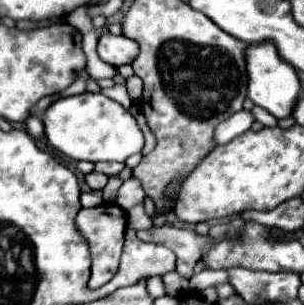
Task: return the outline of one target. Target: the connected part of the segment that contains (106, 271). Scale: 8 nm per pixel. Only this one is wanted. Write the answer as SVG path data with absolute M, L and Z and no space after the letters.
M101 203L99 207L93 209L81 209L77 215L77 227L79 231L87 237L89 247L91 247L91 279L89 287L97 289L105 285L117 271L119 267L119 257L123 249L123 237L127 229L127 213L117 205L117 203Z

